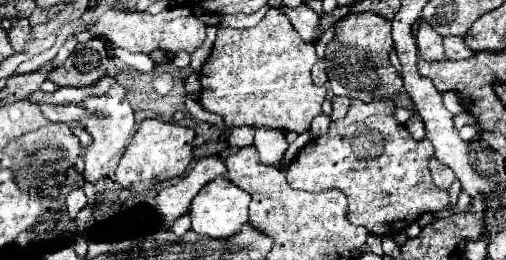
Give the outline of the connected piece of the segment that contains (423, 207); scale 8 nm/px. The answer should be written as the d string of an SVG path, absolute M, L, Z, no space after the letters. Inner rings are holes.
M360 99L352 101L348 115L340 121L332 121L326 135L312 139L306 147L298 151L294 161L288 165L286 181L292 189L302 191L322 191L322 189L340 189L348 197L348 219L354 225L366 227L372 235L386 237L406 231L422 213L442 211L448 207L448 191L434 187L428 163L434 157L434 147L428 139L414 141L406 127L394 119L396 105L390 99L362 103Z

